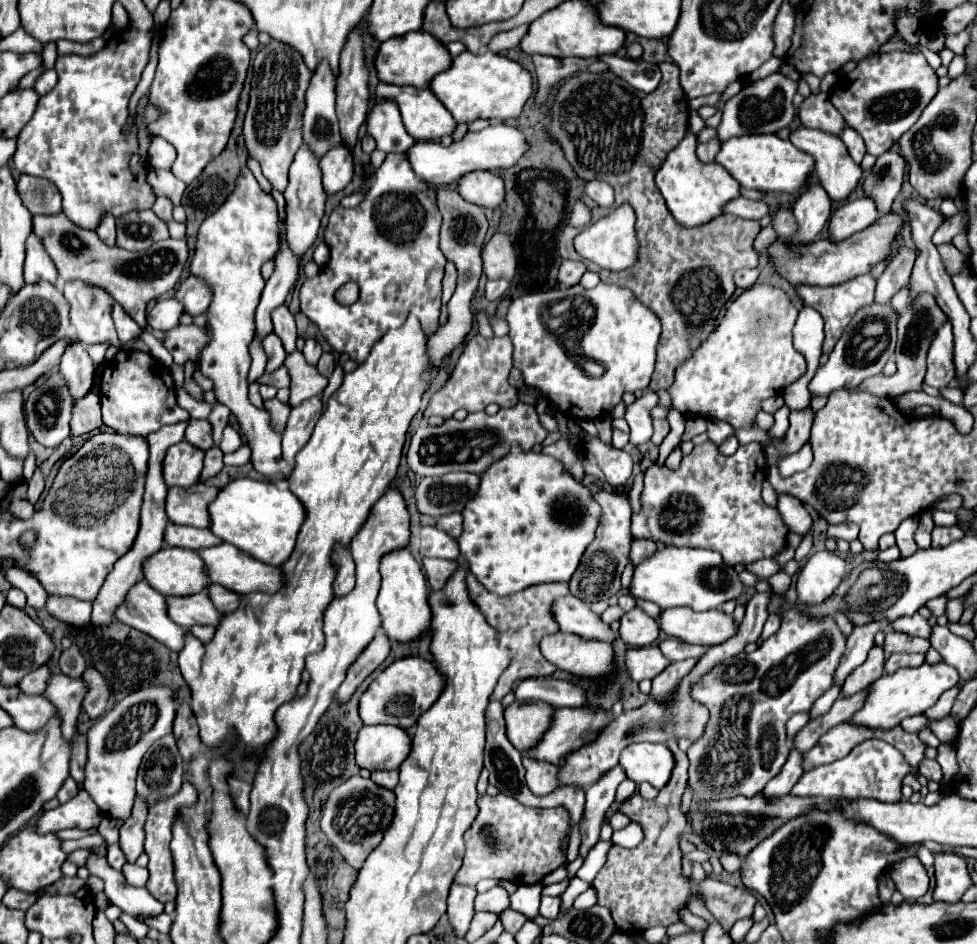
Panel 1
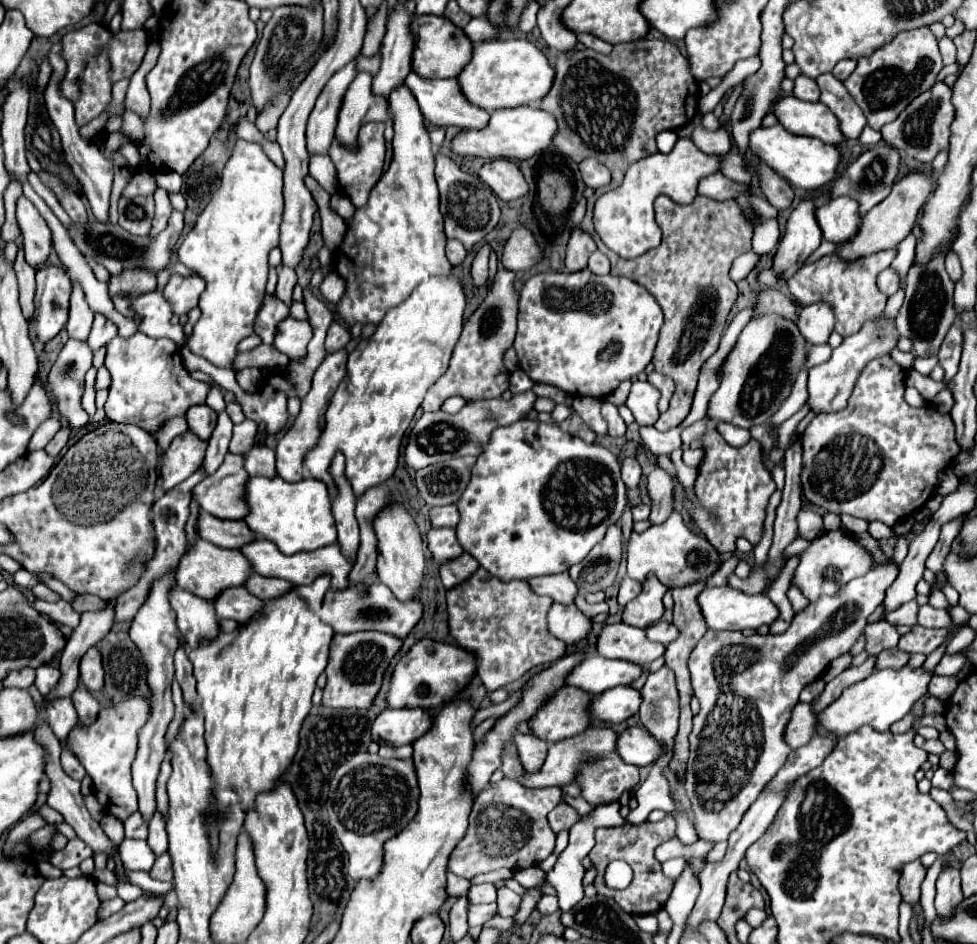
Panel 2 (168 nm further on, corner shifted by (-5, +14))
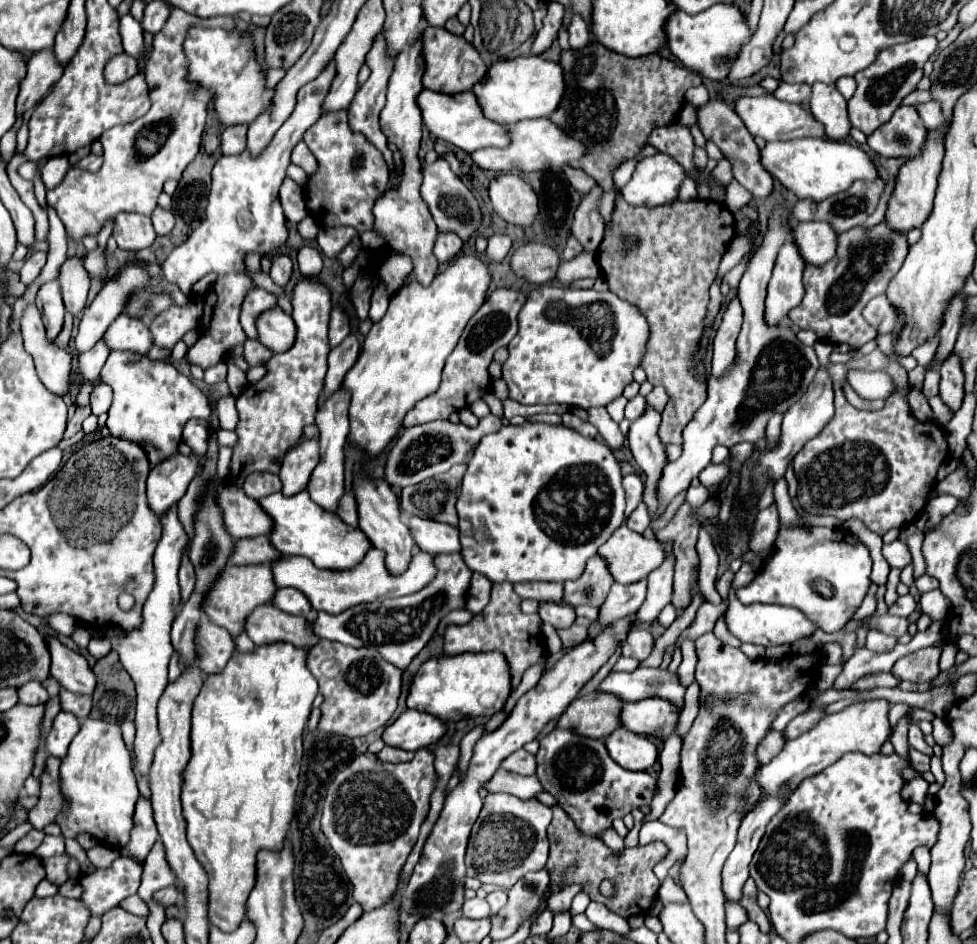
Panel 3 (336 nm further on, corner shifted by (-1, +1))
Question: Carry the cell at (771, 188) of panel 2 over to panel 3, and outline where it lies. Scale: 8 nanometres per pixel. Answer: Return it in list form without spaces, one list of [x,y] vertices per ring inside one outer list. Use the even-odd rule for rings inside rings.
[[[715,98],[707,100],[705,104],[701,104],[697,108],[697,126],[701,128],[703,136],[709,142],[713,142],[713,144],[719,146],[719,150],[723,152],[723,156],[731,162],[735,180],[741,186],[745,186],[753,194],[753,198],[765,198],[765,196],[771,194],[771,190],[773,190],[773,178],[771,178],[771,174],[767,170],[763,170],[761,154],[759,154],[761,150],[757,148],[753,136],[747,132],[745,124],[741,122],[741,118],[735,114],[735,110],[729,104],[725,104],[723,100],[715,100]]]

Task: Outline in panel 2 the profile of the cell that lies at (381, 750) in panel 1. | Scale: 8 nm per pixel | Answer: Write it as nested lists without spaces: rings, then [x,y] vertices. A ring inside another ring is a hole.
[[[385,709],[371,727],[371,737],[379,745],[401,747],[419,739],[431,727],[431,717],[423,709]]]

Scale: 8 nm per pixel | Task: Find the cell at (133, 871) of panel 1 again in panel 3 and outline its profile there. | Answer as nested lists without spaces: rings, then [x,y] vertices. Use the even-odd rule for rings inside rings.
[[[87,718],[79,730],[79,734],[73,738],[69,746],[69,754],[61,762],[59,770],[61,778],[61,792],[65,794],[65,800],[69,808],[57,816],[57,824],[61,828],[61,834],[65,838],[77,838],[79,834],[89,834],[97,842],[105,842],[117,848],[123,848],[129,842],[129,832],[133,828],[133,812],[135,812],[135,802],[139,798],[137,782],[131,770],[131,760],[127,746],[123,746],[123,736],[121,728],[115,724],[107,724],[105,720],[91,720]]]

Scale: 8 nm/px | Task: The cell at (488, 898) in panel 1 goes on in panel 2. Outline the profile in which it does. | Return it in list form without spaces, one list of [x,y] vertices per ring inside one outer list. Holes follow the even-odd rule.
[[[493,883],[473,885],[467,897],[469,897],[469,903],[493,903],[497,899],[497,887]]]

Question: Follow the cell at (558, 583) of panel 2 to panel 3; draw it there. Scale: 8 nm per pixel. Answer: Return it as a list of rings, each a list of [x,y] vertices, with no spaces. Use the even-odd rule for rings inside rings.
[[[519,582],[513,586],[521,598],[533,600],[553,600],[559,602],[563,598],[563,584],[561,582]]]

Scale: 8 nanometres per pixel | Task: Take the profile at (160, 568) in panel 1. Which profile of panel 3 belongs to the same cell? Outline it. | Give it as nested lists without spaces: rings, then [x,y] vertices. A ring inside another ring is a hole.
[[[229,564],[215,586],[209,590],[205,598],[205,614],[219,626],[227,628],[233,636],[245,632],[245,618],[261,604],[269,604],[277,592],[273,582],[273,570],[269,564],[259,566],[233,566]]]

